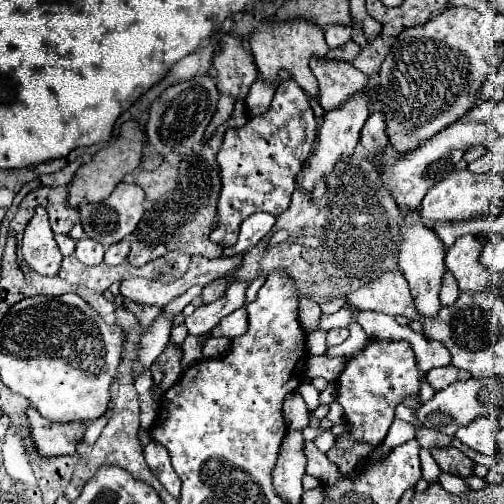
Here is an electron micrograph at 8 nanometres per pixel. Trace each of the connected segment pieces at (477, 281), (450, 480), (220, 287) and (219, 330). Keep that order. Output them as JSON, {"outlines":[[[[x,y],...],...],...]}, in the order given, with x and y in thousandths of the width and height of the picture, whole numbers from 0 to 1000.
{"outlines":[[[[927,464],[903,476],[895,492],[887,492],[883,508],[883,528],[887,536],[907,552],[911,575],[970,575],[974,560],[994,563],[998,556],[990,544],[962,536],[950,524],[950,504],[962,488],[962,464]]],[[[875,937],[871,940],[871,960],[883,972],[899,976],[899,980],[919,980],[927,972],[927,960],[911,944],[899,944],[899,940],[887,940],[887,937]]],[[[423,556],[419,563],[411,563],[411,567],[403,571],[399,591],[403,591],[407,603],[419,603],[419,599],[435,595],[435,591],[446,583],[446,575],[450,575],[450,560],[442,560],[442,556]]],[[[478,609],[474,615],[454,623],[438,633],[435,647],[423,651],[423,659],[431,667],[454,667],[454,671],[470,671],[478,663],[490,659],[490,615],[488,609]]]]}

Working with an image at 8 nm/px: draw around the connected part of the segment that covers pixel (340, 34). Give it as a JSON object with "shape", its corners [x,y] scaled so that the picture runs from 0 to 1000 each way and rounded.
{"shape":[[[653,48],[645,60],[645,79],[653,95],[673,95],[685,83],[696,79],[696,52],[677,52],[677,48]]]}

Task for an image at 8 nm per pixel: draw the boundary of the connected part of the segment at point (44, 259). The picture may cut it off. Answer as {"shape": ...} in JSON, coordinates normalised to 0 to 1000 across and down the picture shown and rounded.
{"shape":[[[73,413],[73,425],[46,464],[46,512],[85,548],[109,548],[117,540],[125,508],[105,476],[105,456],[89,433],[89,417],[81,413]]]}

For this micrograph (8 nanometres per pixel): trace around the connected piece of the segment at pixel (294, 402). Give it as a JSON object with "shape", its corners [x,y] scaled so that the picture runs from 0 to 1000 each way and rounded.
{"shape":[[[569,786],[562,798],[562,829],[573,849],[609,849],[613,841],[613,817],[605,813],[605,798],[597,786]]]}

